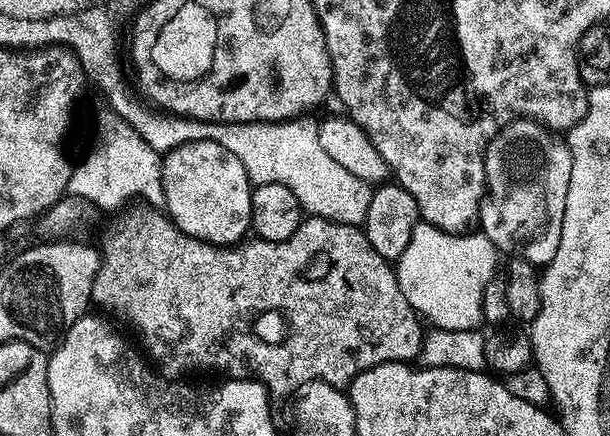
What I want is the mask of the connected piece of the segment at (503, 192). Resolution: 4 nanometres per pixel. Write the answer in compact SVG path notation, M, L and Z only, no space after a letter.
M518 116L486 145L482 159L486 188L478 205L477 221L482 222L481 233L503 255L523 258L534 266L545 268L556 256L556 248L560 248L560 228L564 224L564 208L574 163L569 141L533 118Z

